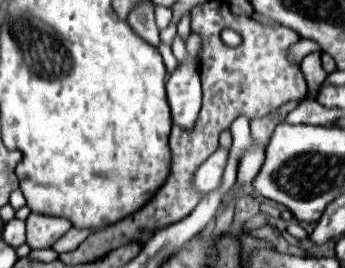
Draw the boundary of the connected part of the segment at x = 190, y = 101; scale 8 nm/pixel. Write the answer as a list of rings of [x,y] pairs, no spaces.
[[[190,35],[186,41],[190,61],[180,63],[178,69],[168,77],[166,83],[166,93],[168,93],[168,103],[172,109],[172,119],[184,129],[190,129],[198,117],[200,111],[200,99],[202,99],[202,89],[200,89],[200,73],[198,73],[198,51],[200,51],[200,37]]]

